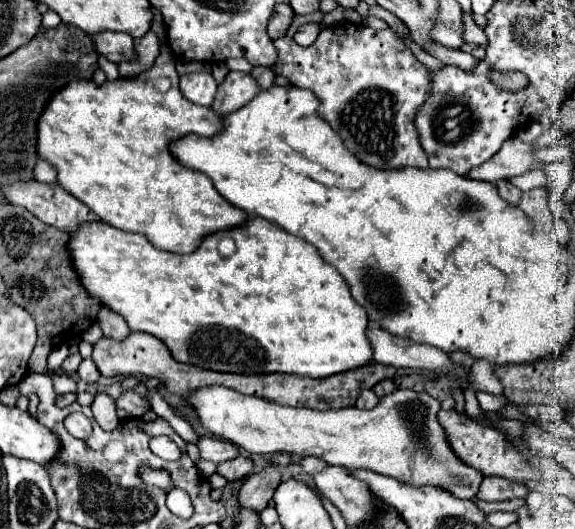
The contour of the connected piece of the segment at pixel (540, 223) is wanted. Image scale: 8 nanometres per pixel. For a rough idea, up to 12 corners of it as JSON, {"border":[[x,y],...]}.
{"border":[[548,190],[524,192],[518,208],[524,210],[536,230],[550,220]]}

